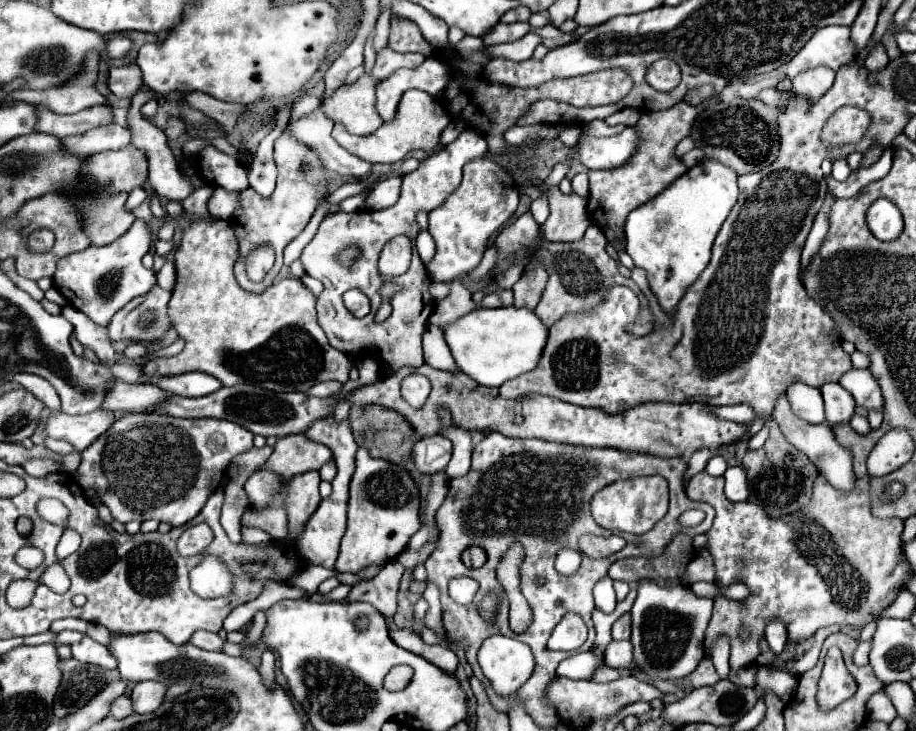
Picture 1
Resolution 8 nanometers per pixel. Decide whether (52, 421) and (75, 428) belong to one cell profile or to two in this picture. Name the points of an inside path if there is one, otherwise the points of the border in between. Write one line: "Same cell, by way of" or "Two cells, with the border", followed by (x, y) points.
Same cell, by way of (64, 423)

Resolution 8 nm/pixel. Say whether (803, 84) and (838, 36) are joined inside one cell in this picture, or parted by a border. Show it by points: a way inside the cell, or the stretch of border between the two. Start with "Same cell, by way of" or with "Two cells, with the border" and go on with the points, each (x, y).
Two cells, with the border (789, 81), (794, 80), (796, 75), (804, 71), (821, 66), (830, 68), (835, 72)

